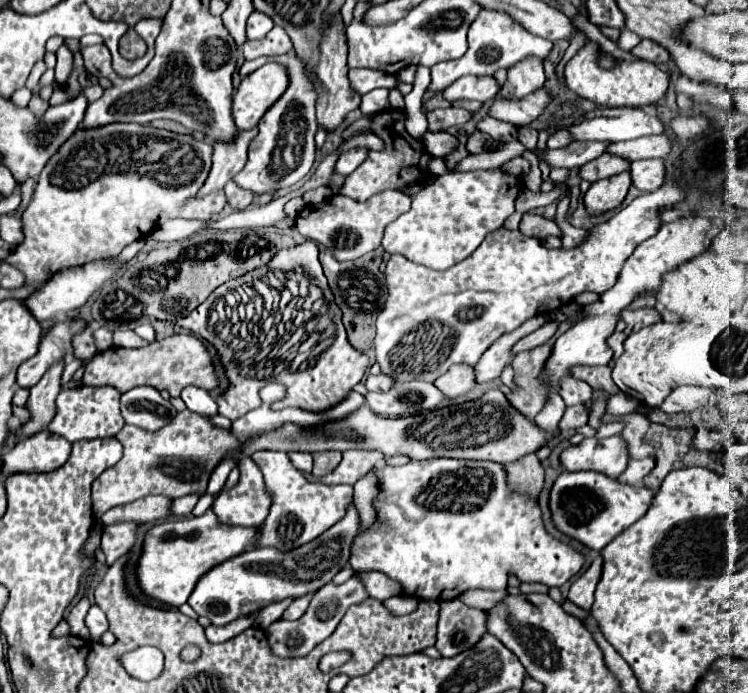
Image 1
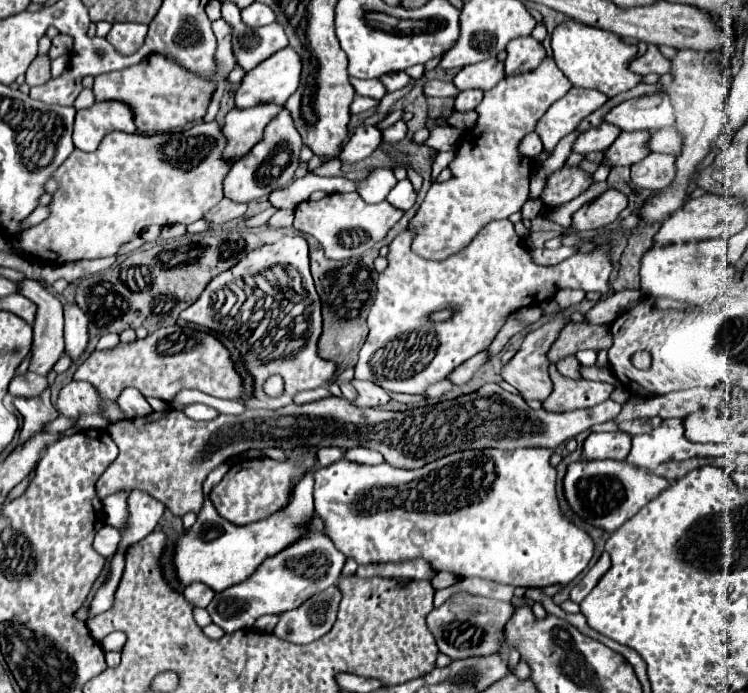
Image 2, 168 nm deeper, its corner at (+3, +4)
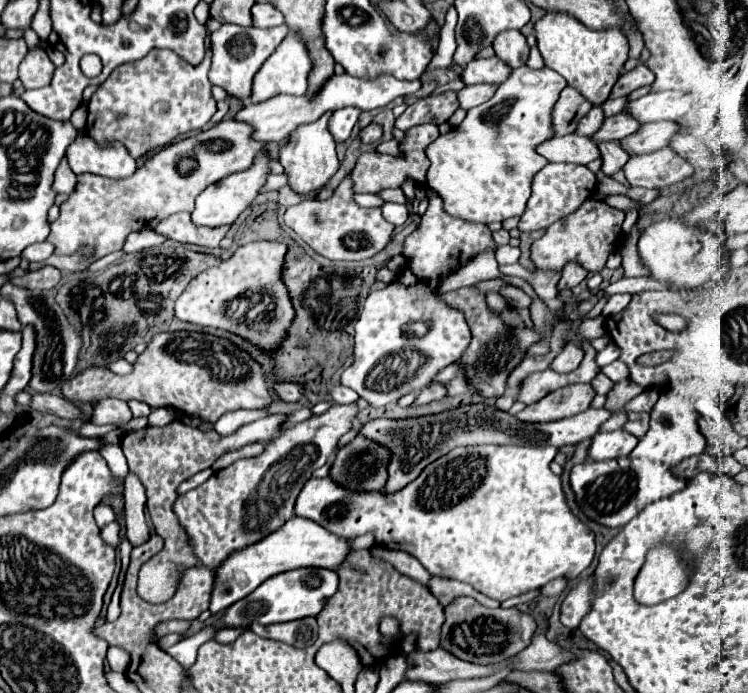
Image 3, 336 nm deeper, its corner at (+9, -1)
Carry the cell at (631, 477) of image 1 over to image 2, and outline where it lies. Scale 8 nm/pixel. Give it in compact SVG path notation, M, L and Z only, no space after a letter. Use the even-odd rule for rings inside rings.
M669 418L662 419L662 423L642 435L632 437L632 451L626 457L628 463L646 469L646 471L654 471L660 463L664 461L684 461L684 459L692 459L692 457L720 457L726 453L726 445L710 445L710 443L692 443L684 437L684 425L682 419Z

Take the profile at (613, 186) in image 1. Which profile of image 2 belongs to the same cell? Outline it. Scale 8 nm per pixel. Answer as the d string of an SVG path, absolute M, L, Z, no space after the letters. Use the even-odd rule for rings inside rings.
M610 189L598 199L586 203L572 215L572 229L574 231L594 231L614 223L620 213L628 207L628 197L618 189Z

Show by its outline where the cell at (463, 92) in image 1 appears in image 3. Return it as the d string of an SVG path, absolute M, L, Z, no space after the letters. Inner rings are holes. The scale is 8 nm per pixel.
M498 56L492 58L478 58L472 60L464 72L462 72L462 82L464 86L474 86L474 84L502 84L508 76L510 76L510 68L508 64L502 64L502 60L498 60Z

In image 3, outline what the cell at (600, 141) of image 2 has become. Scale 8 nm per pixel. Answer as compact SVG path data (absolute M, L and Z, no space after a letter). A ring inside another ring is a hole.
M620 112L616 116L610 116L610 118L604 118L602 126L598 132L594 132L590 138L600 144L600 142L616 142L616 140L622 140L626 136L630 136L632 132L636 132L640 128L640 124L626 116L626 112Z

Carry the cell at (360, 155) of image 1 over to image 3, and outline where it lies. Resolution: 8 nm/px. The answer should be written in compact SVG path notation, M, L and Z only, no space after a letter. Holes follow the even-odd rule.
M370 124L370 126L362 128L360 134L358 134L362 144L374 144L374 142L380 140L380 136L382 136L382 128L378 124Z

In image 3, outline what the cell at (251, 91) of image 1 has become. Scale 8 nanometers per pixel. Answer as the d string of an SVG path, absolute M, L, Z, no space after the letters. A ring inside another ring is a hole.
M288 34L282 44L276 48L276 52L262 64L262 68L256 72L254 82L252 82L252 94L250 94L250 102L264 102L272 96L278 94L292 94L292 96L302 96L306 92L306 78L310 72L312 64L306 52L306 46L302 44L302 40L298 40L296 34Z

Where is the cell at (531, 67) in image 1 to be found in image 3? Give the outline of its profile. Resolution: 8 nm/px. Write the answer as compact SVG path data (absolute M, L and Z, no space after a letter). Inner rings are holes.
M502 32L494 44L492 44L496 56L506 62L512 70L520 68L526 64L530 48L526 44L526 38L520 32Z

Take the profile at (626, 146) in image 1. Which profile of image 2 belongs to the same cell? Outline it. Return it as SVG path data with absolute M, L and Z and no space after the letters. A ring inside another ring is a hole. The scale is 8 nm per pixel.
M672 127L660 129L660 131L652 133L648 145L650 145L652 151L658 151L658 153L680 155L680 151L682 151L682 135Z

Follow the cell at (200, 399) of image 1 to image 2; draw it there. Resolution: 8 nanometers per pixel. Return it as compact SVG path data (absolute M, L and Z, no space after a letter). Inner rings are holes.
M192 403L184 409L184 413L190 417L190 419L196 419L196 421L210 421L210 419L216 419L220 413L210 407L210 405L204 405L204 403Z

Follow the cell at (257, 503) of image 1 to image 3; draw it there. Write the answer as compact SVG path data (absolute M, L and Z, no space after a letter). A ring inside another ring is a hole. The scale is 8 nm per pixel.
M356 402L334 404L328 412L284 430L274 442L266 444L264 454L238 460L214 472L202 486L182 494L174 504L174 512L192 540L200 564L216 568L230 552L262 540L290 520L298 492L312 478L312 472L324 466L336 452L340 436L352 428L356 414Z

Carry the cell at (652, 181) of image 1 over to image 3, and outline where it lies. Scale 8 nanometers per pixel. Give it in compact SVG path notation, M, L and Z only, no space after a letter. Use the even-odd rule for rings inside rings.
M662 148L658 152L650 152L644 156L632 156L624 166L624 174L630 186L666 188L670 184L682 182L684 178L692 176L694 168L686 160L676 156L674 150ZM678 162L684 164L678 166ZM678 168L680 168L680 176L678 176Z

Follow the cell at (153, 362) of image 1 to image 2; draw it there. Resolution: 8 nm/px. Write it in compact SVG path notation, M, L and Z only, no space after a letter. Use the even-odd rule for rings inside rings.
M160 327L146 339L134 343L120 343L112 351L94 351L74 373L74 381L88 381L96 387L100 397L116 401L120 391L136 387L144 397L156 397L166 403L174 399L180 389L198 389L218 399L238 401L244 395L242 377L238 375L230 351L208 331L190 327Z

